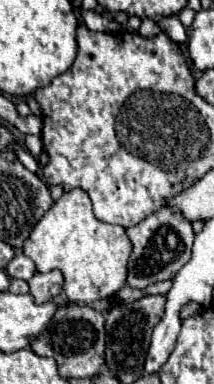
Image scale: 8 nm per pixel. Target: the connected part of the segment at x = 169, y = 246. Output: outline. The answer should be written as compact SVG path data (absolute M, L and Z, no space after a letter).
M161 208L141 220L137 226L127 228L127 236L133 244L133 252L127 264L127 284L131 288L145 290L151 284L171 280L191 260L191 246L195 238L193 228L169 208Z

